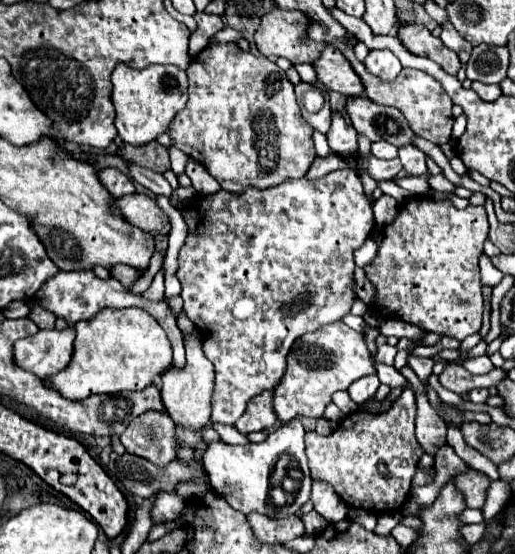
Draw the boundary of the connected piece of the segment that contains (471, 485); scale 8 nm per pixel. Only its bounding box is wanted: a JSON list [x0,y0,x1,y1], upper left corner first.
[458,469,492,509]

